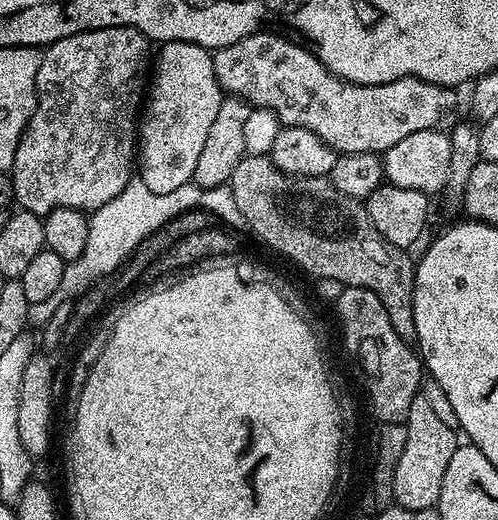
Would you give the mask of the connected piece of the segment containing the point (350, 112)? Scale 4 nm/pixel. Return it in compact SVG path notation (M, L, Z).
M261 31L251 33L246 39L238 39L238 43L230 43L230 47L222 47L212 53L214 75L225 94L239 97L241 101L257 109L274 111L281 126L302 127L306 131L314 131L322 143L341 153L379 153L381 155L394 143L406 139L406 135L414 135L414 131L426 131L437 128L440 120L456 105L455 88L446 85L426 83L417 77L394 79L381 85L355 85L335 77L321 63L311 49L295 40L287 41L279 32Z

